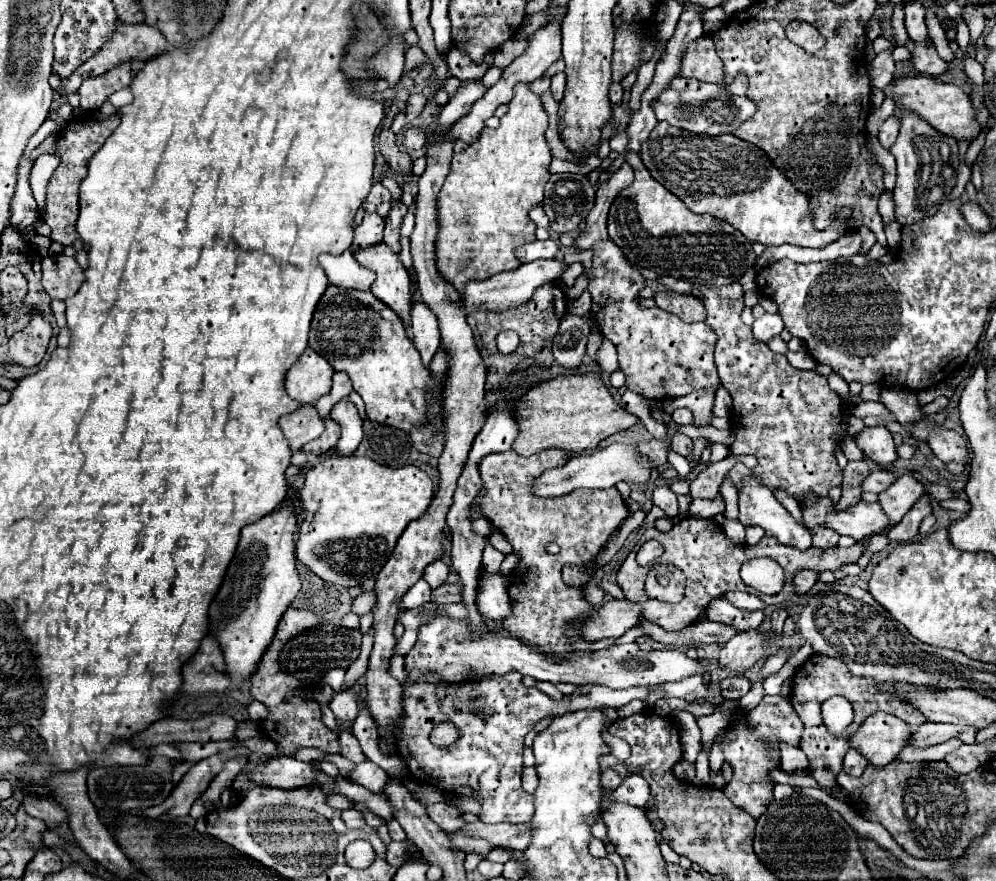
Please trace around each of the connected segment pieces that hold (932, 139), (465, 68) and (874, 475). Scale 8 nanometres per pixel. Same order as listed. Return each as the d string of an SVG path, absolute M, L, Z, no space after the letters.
M897 110L897 118L901 122L899 136L895 144L889 148L897 160L897 184L893 190L895 198L895 218L901 226L913 224L925 216L933 216L939 206L947 200L951 188L955 186L957 176L957 142L949 136L943 136L935 128L931 128L925 120L921 120L911 110Z
M451 48L447 52L447 66L449 72L459 80L481 80L483 74L489 70L489 64L493 62L493 56L485 56L483 64L473 64L461 50Z
M875 468L865 480L863 480L863 484L861 484L861 490L863 492L875 492L875 494L879 494L879 492L883 492L889 484L893 484L895 482L895 476L891 474L891 472L887 472L887 470L881 470L881 468Z

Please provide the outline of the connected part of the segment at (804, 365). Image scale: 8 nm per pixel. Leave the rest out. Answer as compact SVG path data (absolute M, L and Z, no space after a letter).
M788 351L785 354L788 362L794 367L802 370L814 370L817 362L811 358L807 351L792 352Z

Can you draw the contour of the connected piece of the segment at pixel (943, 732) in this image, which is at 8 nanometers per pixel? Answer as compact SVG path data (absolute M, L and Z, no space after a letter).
M923 722L913 728L911 744L913 746L933 746L941 744L951 738L959 738L965 744L975 742L977 728L965 728L965 726L951 726L951 724L935 724L935 722Z

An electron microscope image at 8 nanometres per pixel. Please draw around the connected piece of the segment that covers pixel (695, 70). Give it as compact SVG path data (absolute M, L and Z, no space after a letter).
M701 36L687 46L687 54L681 62L681 76L697 78L701 82L721 84L723 80L723 64L715 52L713 40L709 36Z

